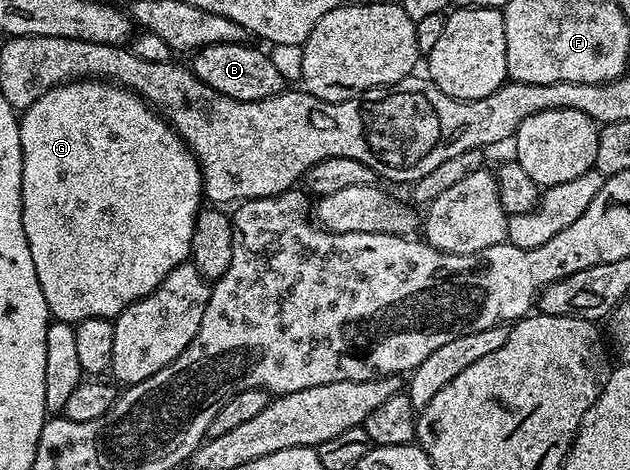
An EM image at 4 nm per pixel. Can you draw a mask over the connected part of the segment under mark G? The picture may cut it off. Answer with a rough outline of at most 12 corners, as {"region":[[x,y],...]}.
{"region":[[135,92],[20,113],[49,315],[116,318],[190,259],[201,168]]}

